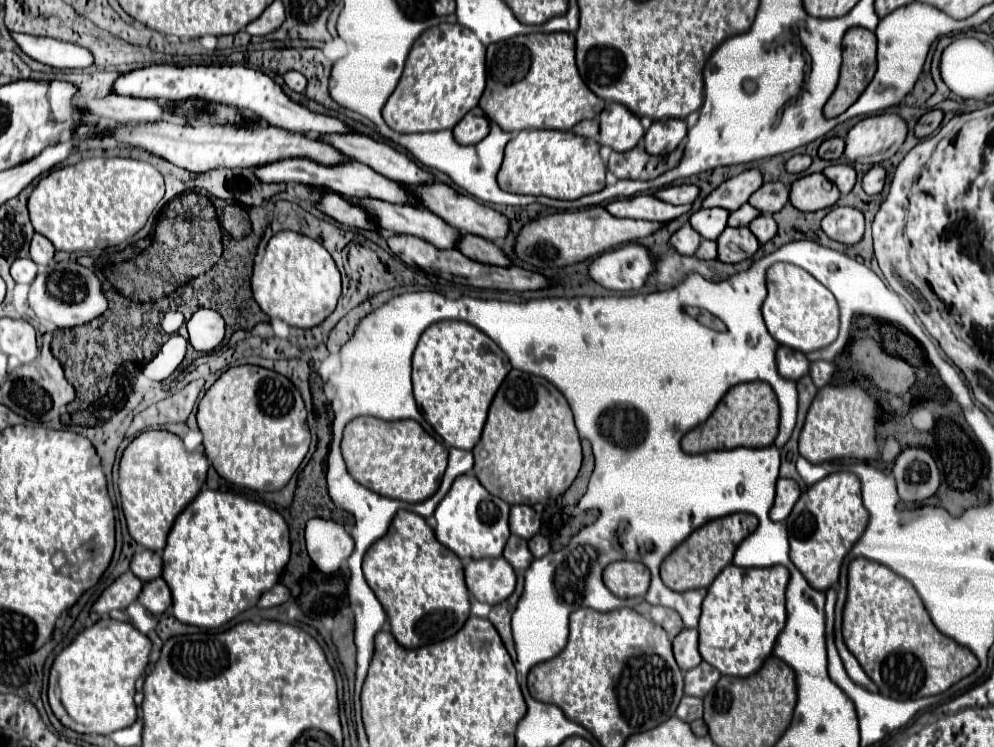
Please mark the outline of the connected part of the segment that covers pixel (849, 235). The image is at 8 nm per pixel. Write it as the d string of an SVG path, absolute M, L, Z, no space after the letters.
M832 207L822 219L822 231L834 241L854 245L864 233L864 215L854 207Z

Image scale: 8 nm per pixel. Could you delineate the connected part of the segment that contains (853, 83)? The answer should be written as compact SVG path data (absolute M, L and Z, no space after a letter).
M852 27L846 31L844 41L842 41L842 71L840 71L840 81L830 99L824 105L824 117L838 117L844 113L866 89L866 85L872 81L876 73L876 35L864 27Z

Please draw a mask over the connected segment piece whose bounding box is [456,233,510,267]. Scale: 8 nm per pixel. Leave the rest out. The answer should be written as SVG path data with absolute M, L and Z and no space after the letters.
M458 235L456 241L456 249L462 251L466 257L486 263L486 265L510 265L510 261L506 259L506 255L500 251L498 245L494 245L492 241L478 237L478 235Z

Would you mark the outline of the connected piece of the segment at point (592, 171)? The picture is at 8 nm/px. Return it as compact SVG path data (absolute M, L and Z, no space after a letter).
M520 131L506 145L498 185L510 193L576 199L604 189L606 165L600 157L600 145L594 139L578 137L570 131Z

